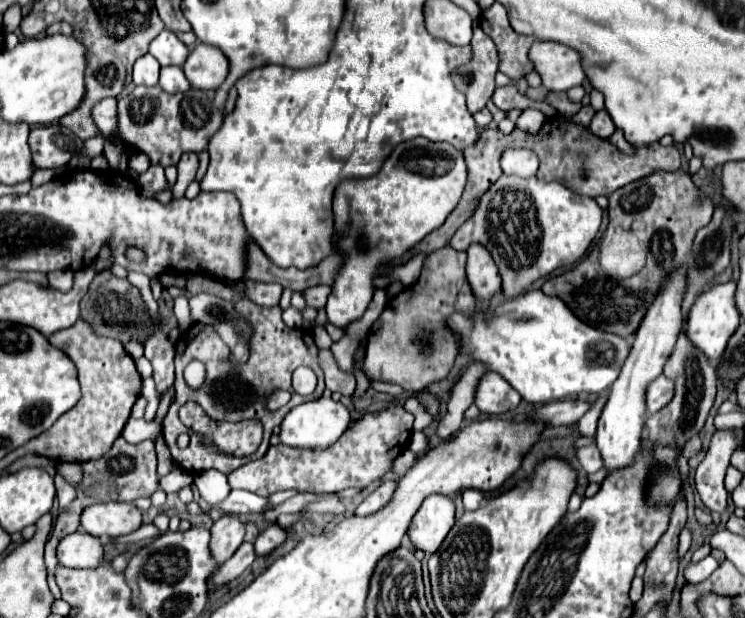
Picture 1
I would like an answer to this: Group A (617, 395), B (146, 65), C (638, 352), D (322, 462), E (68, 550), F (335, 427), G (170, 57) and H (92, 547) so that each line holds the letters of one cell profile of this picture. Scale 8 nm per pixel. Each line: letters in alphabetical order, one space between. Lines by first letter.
A C
B
D
E H
F
G

